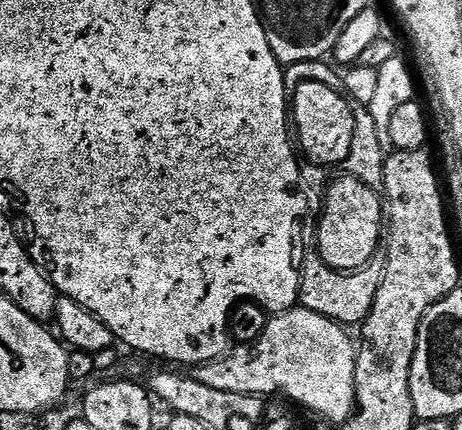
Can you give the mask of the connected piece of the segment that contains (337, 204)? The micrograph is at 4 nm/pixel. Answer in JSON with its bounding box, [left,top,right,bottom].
[315,174,385,273]

